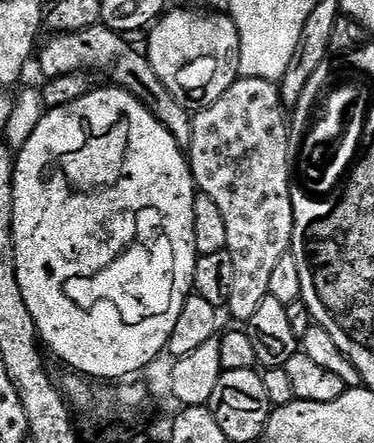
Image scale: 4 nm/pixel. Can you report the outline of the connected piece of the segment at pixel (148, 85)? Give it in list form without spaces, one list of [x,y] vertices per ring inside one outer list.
[[[103,24],[82,28],[82,32],[53,37],[48,40],[52,42],[46,43],[45,46],[43,43],[38,54],[43,77],[50,79],[63,74],[101,70],[102,73],[109,74],[112,77],[111,81],[120,89],[135,96],[168,129],[170,136],[174,136],[174,140],[181,148],[187,148],[192,143],[192,114],[182,104],[178,104],[178,100],[170,96],[166,84],[158,80],[158,72],[154,72],[154,68],[148,62],[147,53],[140,51],[139,54],[124,38],[127,37],[123,33]]]

